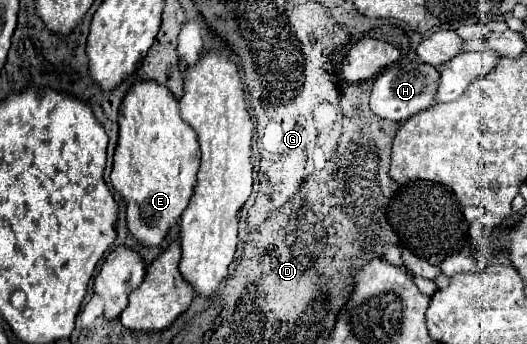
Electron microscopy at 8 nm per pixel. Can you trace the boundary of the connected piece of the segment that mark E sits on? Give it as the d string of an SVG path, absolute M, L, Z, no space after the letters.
M140 82L126 94L120 106L118 124L120 124L120 138L114 152L110 182L112 182L112 188L126 202L126 222L128 222L130 234L142 246L158 248L164 242L168 230L180 220L182 212L188 208L190 196L194 196L194 184L196 184L198 160L200 160L196 132L182 120L178 102L170 94L170 90L156 82Z

